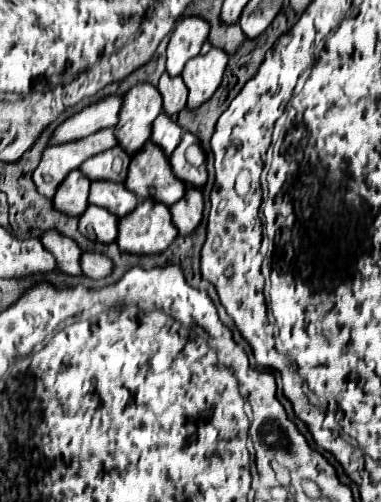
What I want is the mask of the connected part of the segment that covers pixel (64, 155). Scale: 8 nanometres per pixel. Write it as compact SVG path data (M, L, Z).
M113 129L95 131L95 135L89 135L87 139L79 139L79 143L49 145L41 155L37 169L33 171L33 183L37 185L37 191L51 199L69 171L79 169L85 159L113 145L117 145Z

